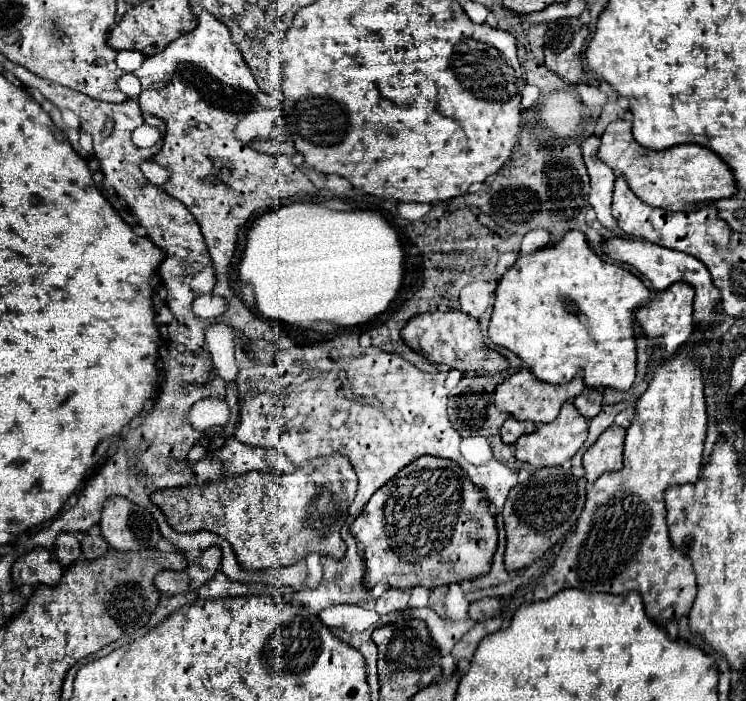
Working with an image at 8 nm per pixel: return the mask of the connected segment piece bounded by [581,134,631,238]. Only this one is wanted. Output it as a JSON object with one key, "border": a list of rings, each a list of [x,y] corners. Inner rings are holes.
{"border":[[[591,134],[583,144],[581,144],[581,152],[583,152],[583,160],[585,166],[589,170],[589,178],[591,178],[591,194],[589,194],[589,204],[595,210],[599,222],[603,224],[605,230],[611,230],[617,236],[623,238],[631,238],[627,234],[623,234],[619,230],[619,226],[615,224],[615,218],[611,214],[611,192],[613,192],[613,182],[615,182],[615,174],[613,170],[603,164],[597,158],[597,148],[599,148],[599,136]]]}

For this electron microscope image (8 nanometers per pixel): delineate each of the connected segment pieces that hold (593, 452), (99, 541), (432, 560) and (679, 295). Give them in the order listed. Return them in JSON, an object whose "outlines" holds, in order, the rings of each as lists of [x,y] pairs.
{"outlines":[[[[609,426],[605,434],[585,452],[583,466],[587,470],[587,482],[595,482],[605,470],[621,470],[623,466],[623,440],[625,430],[619,426]]],[[[83,534],[83,540],[81,540],[81,552],[85,556],[85,560],[97,560],[101,556],[105,556],[109,550],[107,542],[101,538],[101,536],[89,536],[89,534]]],[[[425,456],[411,462],[397,474],[397,478],[379,488],[371,496],[363,514],[353,522],[351,534],[365,546],[363,558],[367,588],[373,588],[379,582],[397,590],[415,586],[437,588],[461,580],[473,580],[489,572],[497,550],[497,528],[495,518],[489,512],[489,502],[483,500],[481,490],[473,486],[457,462],[435,456]]],[[[675,282],[669,288],[657,292],[649,304],[645,304],[637,310],[637,320],[641,322],[641,326],[647,334],[647,340],[651,344],[661,340],[665,344],[665,348],[663,348],[665,356],[675,354],[689,340],[689,336],[693,332],[693,298],[695,298],[693,286],[687,286],[687,282]]]]}

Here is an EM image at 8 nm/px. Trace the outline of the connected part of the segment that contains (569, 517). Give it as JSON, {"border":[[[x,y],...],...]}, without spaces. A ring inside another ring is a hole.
{"border":[[[569,466],[539,468],[525,484],[517,484],[505,502],[503,518],[507,532],[505,568],[509,572],[527,568],[553,548],[575,526],[585,506],[585,482],[571,474]]]}

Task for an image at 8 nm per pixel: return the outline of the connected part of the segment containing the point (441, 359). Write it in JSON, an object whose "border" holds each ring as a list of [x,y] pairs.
{"border":[[[449,310],[449,312],[427,312],[411,318],[407,326],[401,332],[405,344],[425,356],[425,360],[433,364],[441,364],[447,368],[455,368],[463,374],[469,372],[487,372],[487,360],[489,346],[483,342],[481,328],[477,318],[461,312],[461,310]]]}

